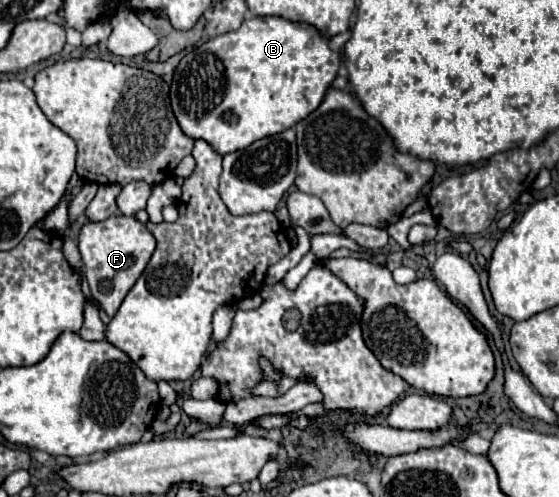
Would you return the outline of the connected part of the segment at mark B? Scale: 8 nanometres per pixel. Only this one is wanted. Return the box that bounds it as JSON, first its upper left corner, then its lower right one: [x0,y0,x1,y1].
[170,16,340,154]

